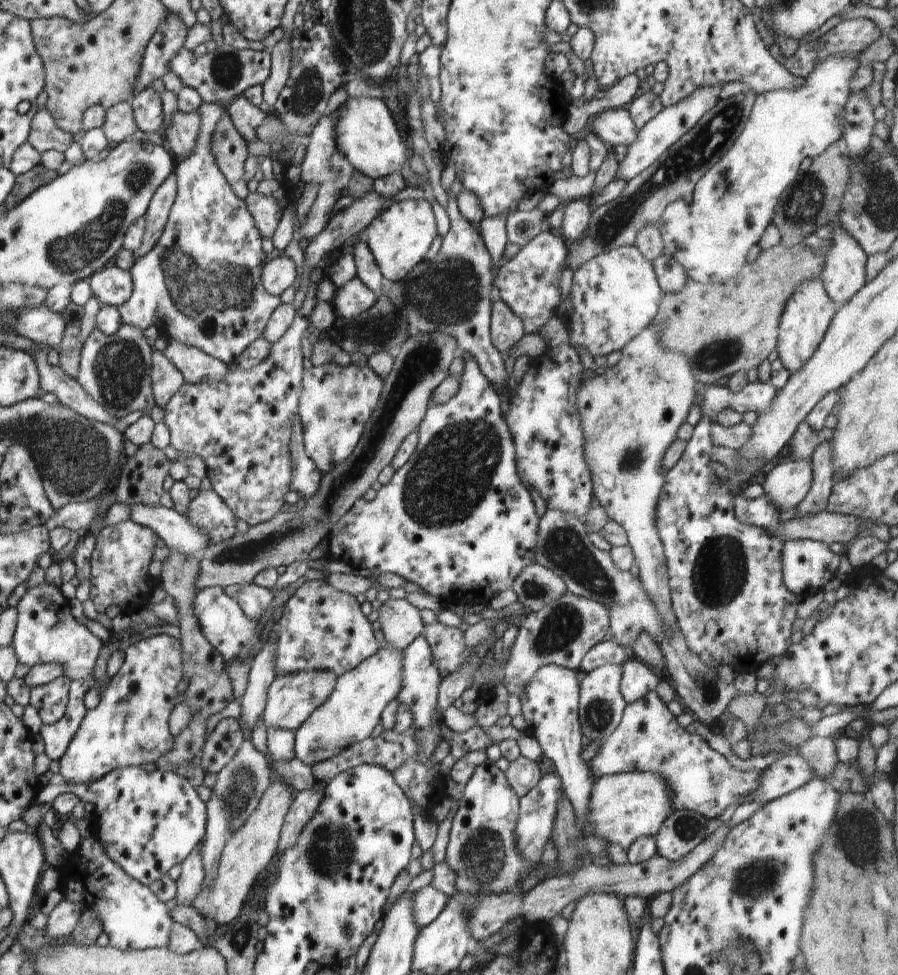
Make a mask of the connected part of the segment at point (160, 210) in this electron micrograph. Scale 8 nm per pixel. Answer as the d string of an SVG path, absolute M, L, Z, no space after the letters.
M174 170L154 194L150 202L149 212L143 217L146 220L146 228L144 228L144 238L138 246L138 250L133 252L136 260L150 252L156 242L160 240L164 228L166 228L170 210L172 210L174 200L176 200L176 190L178 190L178 184L176 184L176 170Z

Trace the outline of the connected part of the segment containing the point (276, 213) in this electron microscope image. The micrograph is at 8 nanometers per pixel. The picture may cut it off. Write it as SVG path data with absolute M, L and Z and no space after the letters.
M248 194L245 199L247 210L254 218L254 225L263 240L272 238L283 215L276 198L264 197L254 198L254 194Z

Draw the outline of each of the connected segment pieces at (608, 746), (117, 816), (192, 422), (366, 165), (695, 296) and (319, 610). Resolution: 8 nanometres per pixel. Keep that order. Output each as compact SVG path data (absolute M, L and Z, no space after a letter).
M655 691L627 704L622 720L610 734L598 742L598 752L589 761L590 770L601 776L626 772L656 772L670 784L672 811L692 810L708 819L717 819L726 808L754 800L760 774L764 770L736 770L728 760L714 751L698 734L689 734L678 725L677 718Z
M130 766L115 769L91 784L74 784L56 772L44 784L34 803L50 807L58 796L65 793L76 794L80 801L96 807L96 837L104 846L106 856L146 887L160 880L176 864L184 862L205 836L207 807L188 778L173 771L156 769L148 772Z
M334 256L334 260L330 260L327 267L325 269L317 268L311 274L310 278L310 286L308 286L308 290L306 296L304 296L304 302L298 311L296 312L296 316L292 325L288 330L286 330L286 334L278 340L272 348L270 348L270 354L268 354L268 358L266 360L260 362L258 366L254 366L254 368L250 368L249 370L229 370L224 374L224 378L222 380L216 380L216 382L207 382L206 380L202 380L202 382L198 382L198 384L182 384L182 387L172 398L168 404L166 404L166 408L164 408L164 421L163 424L168 428L170 432L170 446L176 449L178 452L186 453L186 454L195 454L196 456L200 456L202 460L206 463L206 469L208 480L212 483L212 489L222 501L230 508L230 511L234 514L235 519L244 520L246 524L250 526L255 526L264 522L267 522L270 518L273 518L281 512L282 507L284 506L284 497L290 492L290 482L292 482L292 472L294 472L294 464L292 464L292 456L290 456L290 438L292 438L292 428L294 428L294 424L299 421L298 417L298 408L300 408L300 395L302 393L302 378L304 372L304 358L306 355L302 355L302 341L306 341L304 337L304 332L308 330L308 326L310 325L310 314L312 314L312 310L316 308L316 304L318 302L318 298L316 298L316 284L318 282L322 282L328 274L329 266L332 262L336 262L336 256Z
M350 98L337 111L336 145L341 154L365 176L373 180L402 172L413 152L407 148L388 106L382 99Z
M802 242L792 248L778 245L762 250L752 264L744 264L738 276L718 286L704 286L688 277L680 292L664 293L660 302L658 314L666 316L666 324L662 328L662 344L668 350L688 358L692 374L700 386L713 386L720 378L730 378L738 372L757 370L777 348L778 326L780 326L780 316L786 308L786 302L806 280L821 278L824 262L826 262L826 255L813 252Z
M325 580L304 582L283 608L282 618L278 620L278 624L273 626L278 636L276 640L276 677L304 672L304 670L326 670L338 678L357 668L358 664L373 656L380 648L371 623L362 613L361 604L358 603L356 596L339 592Z

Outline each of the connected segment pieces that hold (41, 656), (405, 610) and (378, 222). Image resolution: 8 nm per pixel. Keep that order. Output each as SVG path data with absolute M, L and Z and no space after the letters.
M38 584L34 588L28 588L26 594L17 607L17 626L13 640L13 648L18 663L32 668L38 664L60 664L63 675L71 681L84 680L93 676L96 662L103 642L98 639L82 622L76 622L70 616L70 610L66 604L56 606L50 600L50 594Z
M389 599L380 606L379 613L377 621L382 625L389 648L404 651L425 631L418 608L408 600Z
M408 198L408 200L393 202L392 206L384 209L365 229L363 235L382 272L382 277L394 283L408 276L410 270L414 270L414 266L418 266L422 260L426 259L434 238L438 236L438 228L434 210L428 199Z

